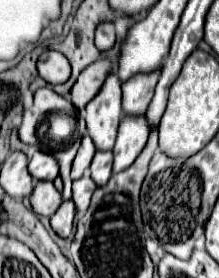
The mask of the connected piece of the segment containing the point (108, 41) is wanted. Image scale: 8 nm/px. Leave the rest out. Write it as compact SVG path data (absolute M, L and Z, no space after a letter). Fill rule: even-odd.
M101 22L95 30L95 46L99 50L109 50L115 44L115 26L113 22Z

